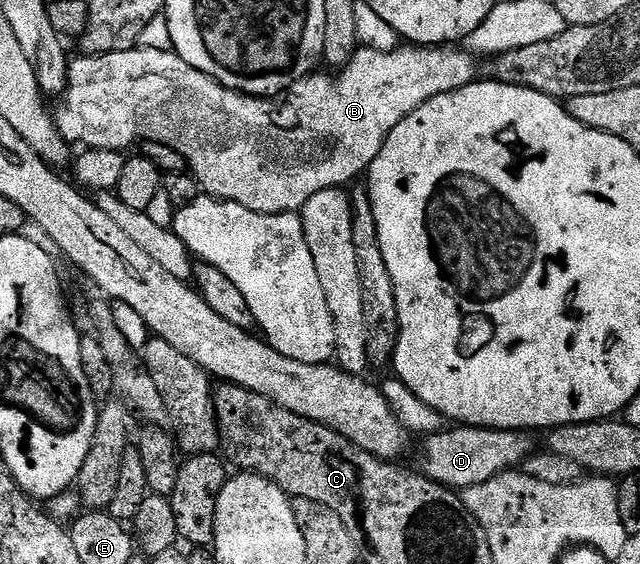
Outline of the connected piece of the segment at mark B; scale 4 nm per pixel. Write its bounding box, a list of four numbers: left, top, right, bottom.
[53,44,476,214]

